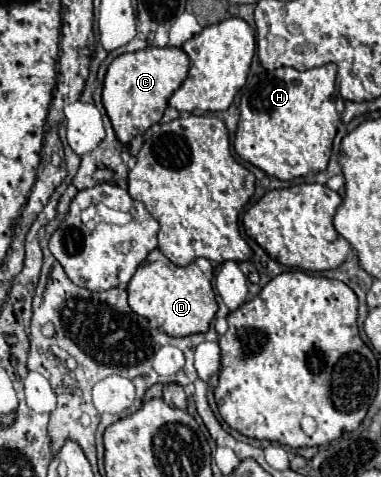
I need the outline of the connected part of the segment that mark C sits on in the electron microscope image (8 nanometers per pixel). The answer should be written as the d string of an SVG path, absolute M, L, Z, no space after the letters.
M144 48L132 54L118 56L106 72L102 104L112 122L112 128L122 144L130 144L136 136L144 134L150 126L160 122L168 108L168 98L188 76L190 60L180 48Z

